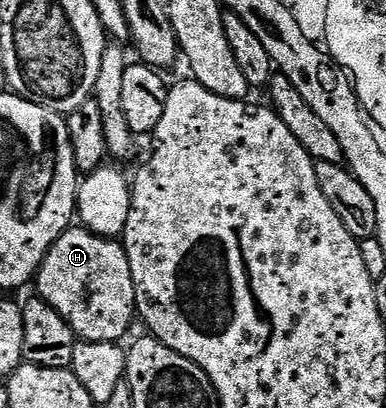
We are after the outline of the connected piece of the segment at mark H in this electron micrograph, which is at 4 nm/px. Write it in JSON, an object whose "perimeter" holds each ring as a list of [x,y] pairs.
{"perimeter":[[[71,228],[66,230],[61,236],[60,240],[56,240],[56,244],[52,244],[52,248],[48,252],[48,256],[42,262],[42,267],[39,268],[36,275],[36,290],[37,297],[43,298],[48,304],[52,304],[52,308],[56,308],[56,312],[60,312],[60,316],[64,316],[64,320],[68,320],[70,327],[74,329],[74,333],[78,335],[79,339],[87,342],[117,342],[123,341],[130,333],[130,326],[136,321],[136,307],[134,304],[134,285],[132,284],[132,268],[128,264],[128,256],[126,255],[126,248],[121,241],[112,238],[102,238],[98,234],[92,233],[85,228]]]}

